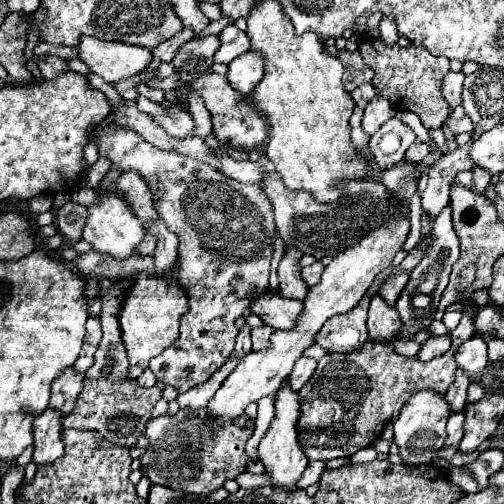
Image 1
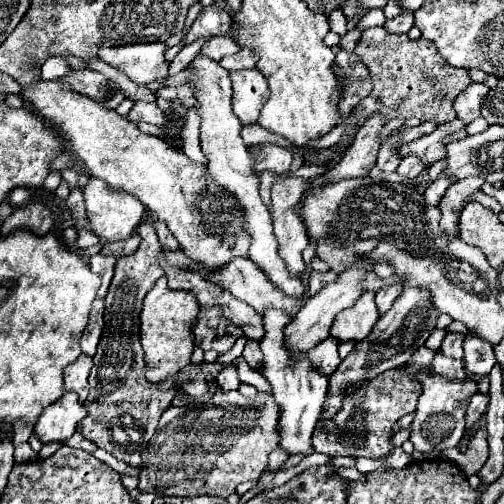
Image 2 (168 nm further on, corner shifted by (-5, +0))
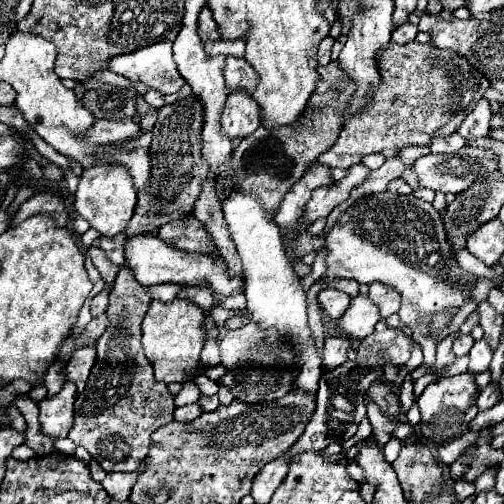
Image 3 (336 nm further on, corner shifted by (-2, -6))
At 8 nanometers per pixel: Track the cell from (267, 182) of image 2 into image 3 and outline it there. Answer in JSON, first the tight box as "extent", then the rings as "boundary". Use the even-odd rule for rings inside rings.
{"extent":[315,41,489,169],"boundary":[[[389,41],[377,55],[377,67],[381,83],[371,93],[369,105],[345,121],[335,145],[319,155],[315,163],[347,169],[369,153],[426,146],[429,136],[445,137],[455,133],[463,117],[489,87],[489,81],[463,57],[449,49],[437,49],[431,43],[421,45],[411,41],[399,45]]]}

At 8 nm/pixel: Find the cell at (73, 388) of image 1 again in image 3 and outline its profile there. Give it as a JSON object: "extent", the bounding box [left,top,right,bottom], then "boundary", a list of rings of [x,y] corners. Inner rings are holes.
{"extent":[65,347,95,393],"boundary":[[[81,347],[71,355],[71,359],[65,367],[65,377],[77,385],[77,393],[81,393],[85,389],[85,381],[89,377],[93,363],[95,363],[95,349],[93,347]]]}

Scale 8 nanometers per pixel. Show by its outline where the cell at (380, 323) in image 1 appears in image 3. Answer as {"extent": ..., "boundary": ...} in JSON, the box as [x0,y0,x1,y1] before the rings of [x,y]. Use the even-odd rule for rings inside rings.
{"extent":[369,283,399,317],"boundary":[[[371,283],[369,285],[369,299],[379,307],[381,317],[389,317],[399,311],[399,293],[393,287],[387,287],[383,283]]]}

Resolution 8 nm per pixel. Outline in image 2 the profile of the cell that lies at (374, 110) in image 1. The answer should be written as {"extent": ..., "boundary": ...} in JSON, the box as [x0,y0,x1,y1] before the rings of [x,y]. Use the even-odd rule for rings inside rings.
{"extent":[324,117,386,183],"boundary":[[[370,117],[370,121],[366,121],[366,125],[360,127],[360,131],[356,133],[354,145],[350,145],[350,149],[346,149],[346,153],[342,155],[342,159],[324,173],[326,183],[336,183],[342,179],[354,179],[354,177],[368,177],[370,169],[376,163],[376,155],[380,149],[378,143],[378,133],[382,131],[386,121],[382,121],[382,117]]]}

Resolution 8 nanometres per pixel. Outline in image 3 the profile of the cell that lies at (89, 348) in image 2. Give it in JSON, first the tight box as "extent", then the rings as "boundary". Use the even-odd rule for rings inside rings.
{"extent":[91,291,107,317],"boundary":[[[101,291],[101,293],[97,293],[93,299],[91,299],[91,315],[93,317],[99,317],[99,315],[103,315],[105,313],[105,309],[107,309],[107,291]]]}

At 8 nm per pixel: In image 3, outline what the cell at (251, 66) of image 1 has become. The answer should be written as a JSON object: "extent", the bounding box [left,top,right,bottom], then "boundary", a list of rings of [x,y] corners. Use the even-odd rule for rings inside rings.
{"extent":[221,91,261,137],"boundary":[[[233,91],[221,115],[221,131],[227,137],[247,137],[261,125],[261,107],[247,91]]]}

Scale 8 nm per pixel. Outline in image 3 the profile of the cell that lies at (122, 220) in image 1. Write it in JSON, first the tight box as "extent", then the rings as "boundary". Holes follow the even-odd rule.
{"extent":[73,163,137,239],"boundary":[[[97,163],[95,167],[89,167],[83,171],[73,207],[85,221],[89,221],[91,229],[111,239],[125,231],[135,211],[135,203],[137,203],[137,193],[133,189],[133,181],[131,181],[131,175],[127,173],[127,167],[121,167],[117,163]]]}

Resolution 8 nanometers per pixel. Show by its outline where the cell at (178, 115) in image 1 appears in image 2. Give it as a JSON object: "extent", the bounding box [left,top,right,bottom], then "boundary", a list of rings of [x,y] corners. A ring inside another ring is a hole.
{"extent":[128,101,168,127],"boundary":[[[136,101],[134,107],[130,109],[128,113],[128,121],[130,123],[152,123],[152,125],[158,125],[158,127],[164,127],[166,121],[168,121],[168,115],[162,113],[162,109],[156,105],[156,103],[144,103],[144,101]]]}

